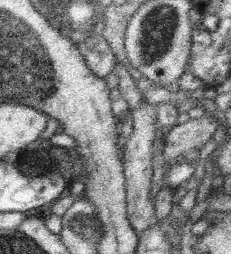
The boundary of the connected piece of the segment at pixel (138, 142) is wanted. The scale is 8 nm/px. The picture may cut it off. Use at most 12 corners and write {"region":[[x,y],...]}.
{"region":[[157,108],[130,112],[122,151],[126,215],[140,234],[158,222],[151,178]]}

